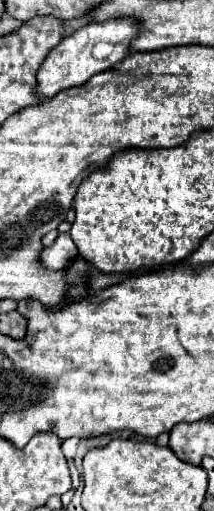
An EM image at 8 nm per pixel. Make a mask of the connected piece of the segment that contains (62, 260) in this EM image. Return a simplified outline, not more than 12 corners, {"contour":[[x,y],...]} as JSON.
{"contour":[[70,233],[42,251],[44,267],[68,267],[78,257]]}

